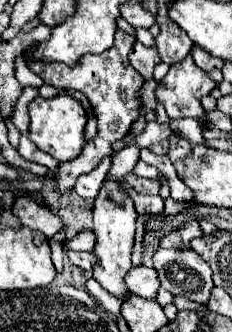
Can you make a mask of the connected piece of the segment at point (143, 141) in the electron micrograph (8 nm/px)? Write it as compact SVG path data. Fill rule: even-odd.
M148 122L144 132L136 138L136 144L140 148L148 148L152 144L160 144L164 140L170 140L174 136L174 130L168 124L158 124L158 122Z

